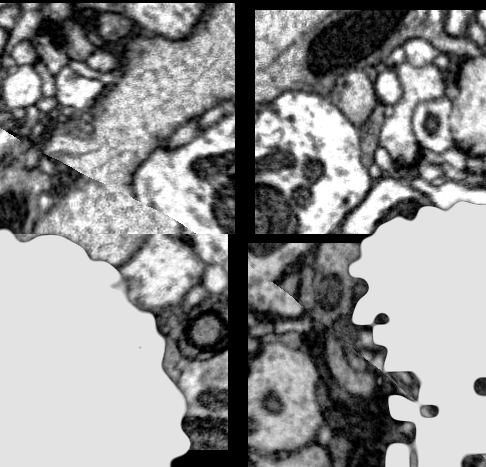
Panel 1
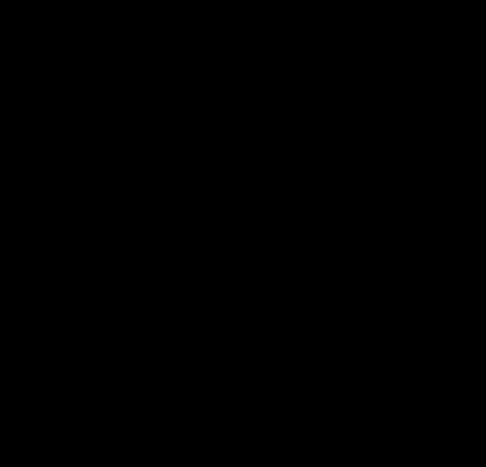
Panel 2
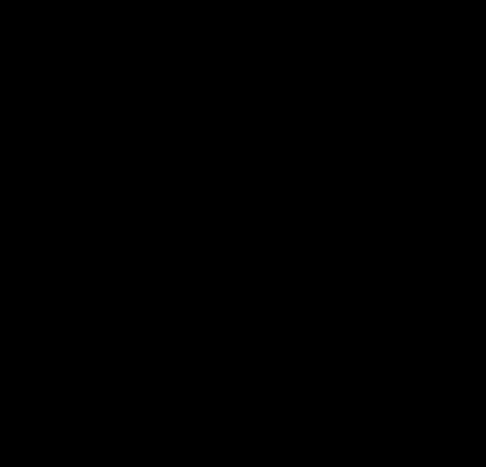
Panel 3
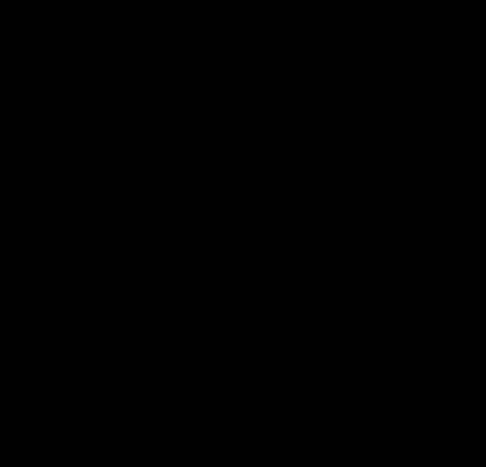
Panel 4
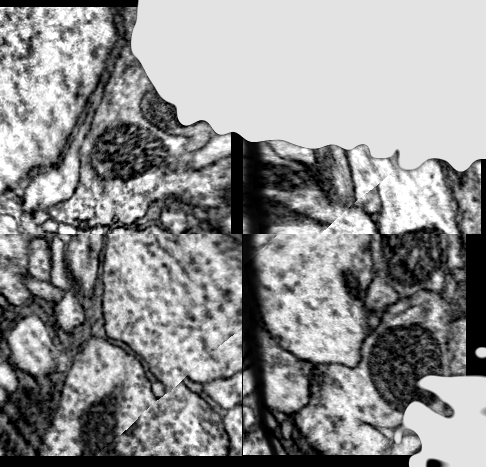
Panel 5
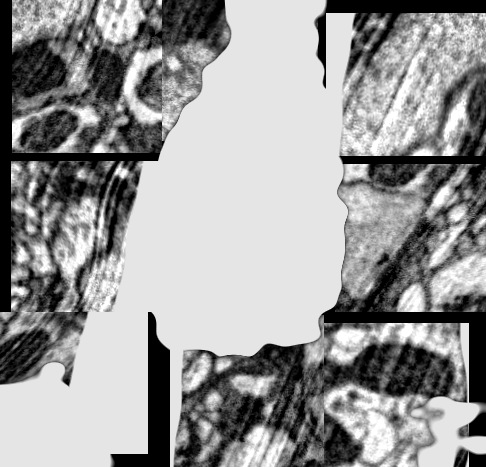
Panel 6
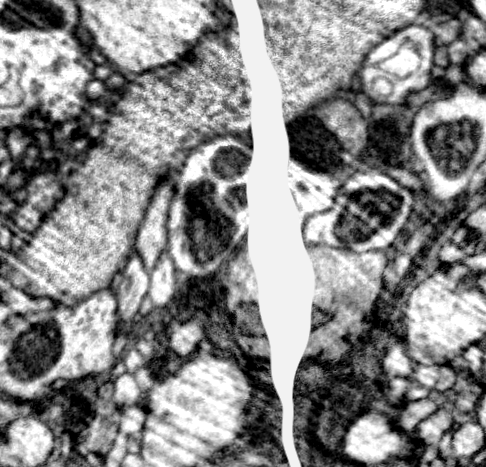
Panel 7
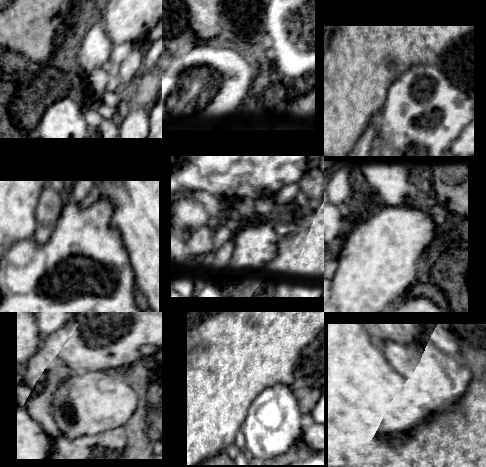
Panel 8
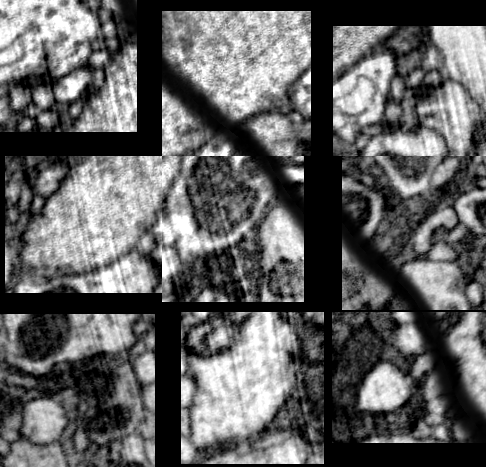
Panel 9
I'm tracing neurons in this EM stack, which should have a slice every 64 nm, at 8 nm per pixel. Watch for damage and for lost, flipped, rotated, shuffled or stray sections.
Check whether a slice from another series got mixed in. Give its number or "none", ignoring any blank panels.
5

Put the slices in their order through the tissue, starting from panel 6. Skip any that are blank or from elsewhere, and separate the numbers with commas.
6, 8, 7, 9, 1

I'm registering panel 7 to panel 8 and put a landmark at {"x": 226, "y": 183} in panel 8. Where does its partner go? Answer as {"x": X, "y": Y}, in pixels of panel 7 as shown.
{"x": 19, "y": 121}

